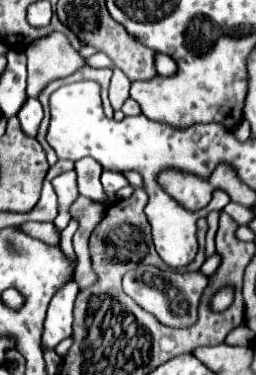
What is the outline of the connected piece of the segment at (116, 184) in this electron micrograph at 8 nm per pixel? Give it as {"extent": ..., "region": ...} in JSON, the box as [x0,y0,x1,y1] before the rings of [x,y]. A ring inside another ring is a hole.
{"extent":[102,171,130,207],"region":[[[104,171],[102,173],[102,187],[104,187],[104,195],[106,195],[106,207],[112,205],[118,197],[116,191],[130,185],[128,179],[122,173],[114,173],[114,171]]]}

